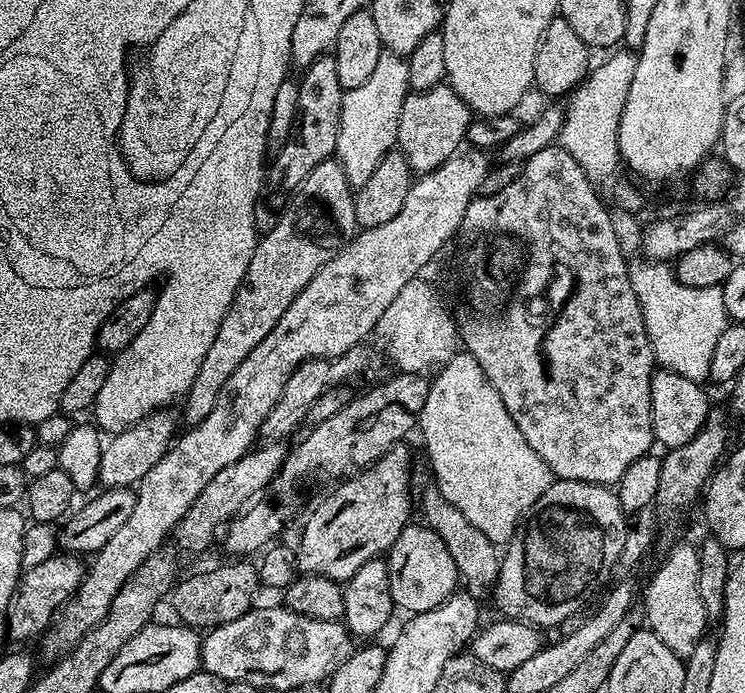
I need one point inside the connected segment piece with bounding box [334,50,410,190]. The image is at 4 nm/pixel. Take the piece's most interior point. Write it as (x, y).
(368, 129)

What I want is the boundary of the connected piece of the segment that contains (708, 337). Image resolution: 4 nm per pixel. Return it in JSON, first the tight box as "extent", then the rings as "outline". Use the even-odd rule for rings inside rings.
{"extent":[628,262,729,382],"outline":[[[664,262],[633,263],[628,269],[630,286],[634,286],[634,294],[638,298],[638,306],[642,306],[642,318],[646,322],[646,334],[652,343],[652,353],[656,355],[656,363],[661,369],[682,374],[682,378],[690,378],[697,382],[708,380],[710,370],[710,354],[714,354],[714,345],[718,343],[718,334],[722,334],[725,324],[729,323],[726,306],[722,306],[722,287],[695,288],[682,286],[669,265]]]}

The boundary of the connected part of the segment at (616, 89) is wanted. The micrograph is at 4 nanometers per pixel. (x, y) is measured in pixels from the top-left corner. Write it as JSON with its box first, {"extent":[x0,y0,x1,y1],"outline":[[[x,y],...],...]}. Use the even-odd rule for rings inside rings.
{"extent":[558,46,637,186],"outline":[[[620,46],[605,56],[608,57],[597,68],[595,65],[567,97],[558,141],[559,147],[564,148],[578,166],[582,166],[582,174],[586,174],[588,183],[597,186],[610,183],[616,170],[622,166],[618,138],[626,94],[630,94],[630,82],[634,82],[637,53]]]}

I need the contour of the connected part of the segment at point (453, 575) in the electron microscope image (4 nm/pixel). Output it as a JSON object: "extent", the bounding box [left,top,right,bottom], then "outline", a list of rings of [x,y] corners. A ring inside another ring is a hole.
{"extent":[386,522,461,614],"outline":[[[409,522],[402,530],[402,534],[398,534],[394,546],[389,548],[386,553],[393,605],[397,609],[405,608],[408,614],[439,608],[442,602],[446,602],[451,598],[452,593],[457,591],[458,584],[456,582],[458,583],[461,579],[460,572],[455,566],[454,558],[451,557],[450,551],[447,550],[446,544],[439,534],[424,522],[416,523]]]}

